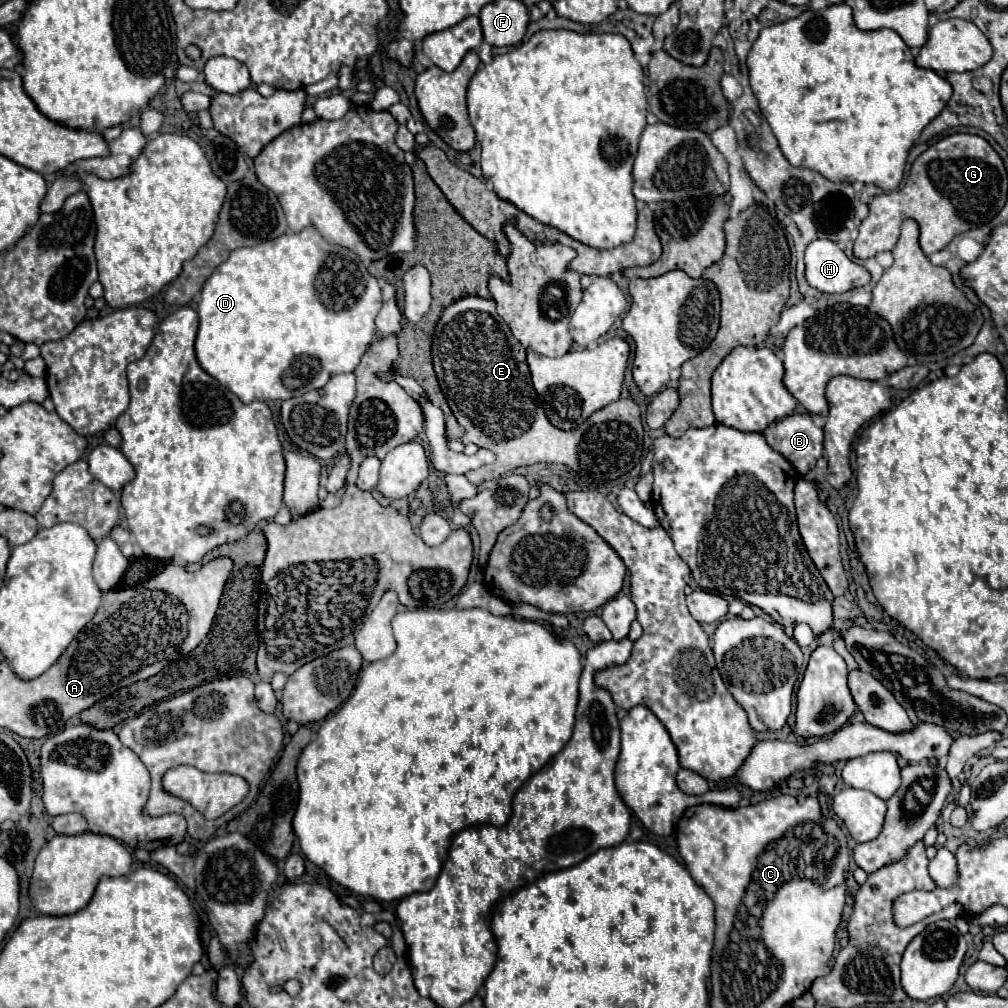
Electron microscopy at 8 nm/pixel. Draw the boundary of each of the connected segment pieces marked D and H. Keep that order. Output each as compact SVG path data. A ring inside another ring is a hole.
M304 228L298 234L284 234L276 240L266 240L264 244L256 244L250 248L238 248L238 250L230 252L230 258L212 272L212 276L206 280L206 284L202 288L202 296L200 296L197 307L199 326L196 346L194 346L196 358L198 358L200 368L206 374L216 378L222 386L226 386L232 394L236 394L244 404L250 404L252 400L262 400L262 402L288 400L294 396L302 396L314 388L322 388L334 374L356 370L356 366L360 364L360 358L370 348L372 340L376 338L374 318L380 312L380 306L382 306L380 284L374 276L368 274L362 260L354 252L348 252L348 248L328 244L314 228Z
M826 238L808 244L804 262L808 284L824 294L842 294L870 282L868 270L852 262L836 242Z

